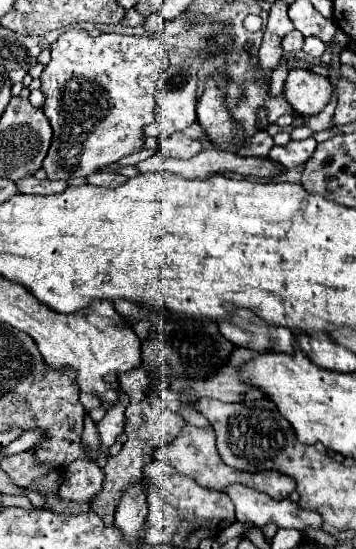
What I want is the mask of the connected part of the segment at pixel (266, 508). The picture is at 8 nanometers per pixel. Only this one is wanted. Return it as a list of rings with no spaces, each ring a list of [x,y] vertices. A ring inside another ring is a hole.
[[[228,485],[224,493],[232,499],[238,521],[252,521],[260,527],[264,527],[268,521],[274,521],[278,527],[298,529],[302,533],[310,527],[320,529],[320,515],[316,511],[302,509],[290,499],[274,501],[268,495],[244,485]]]

